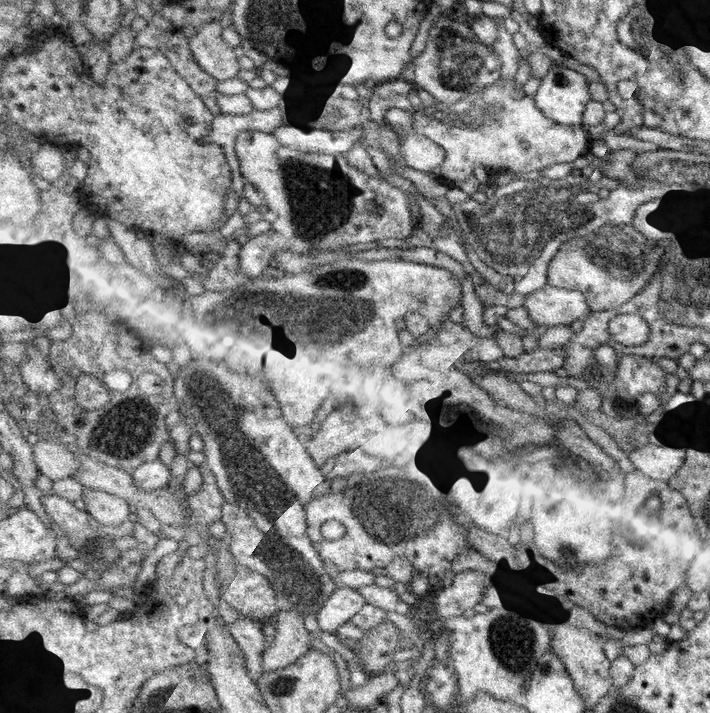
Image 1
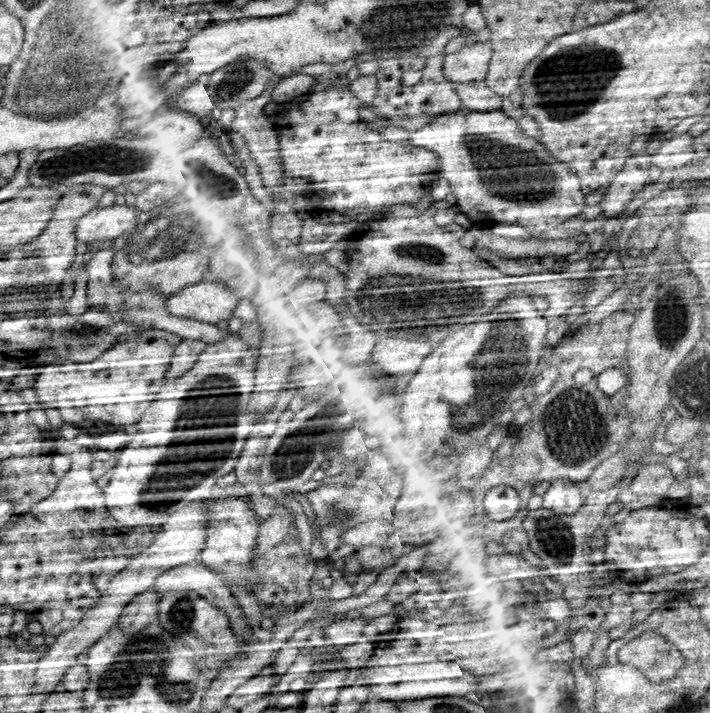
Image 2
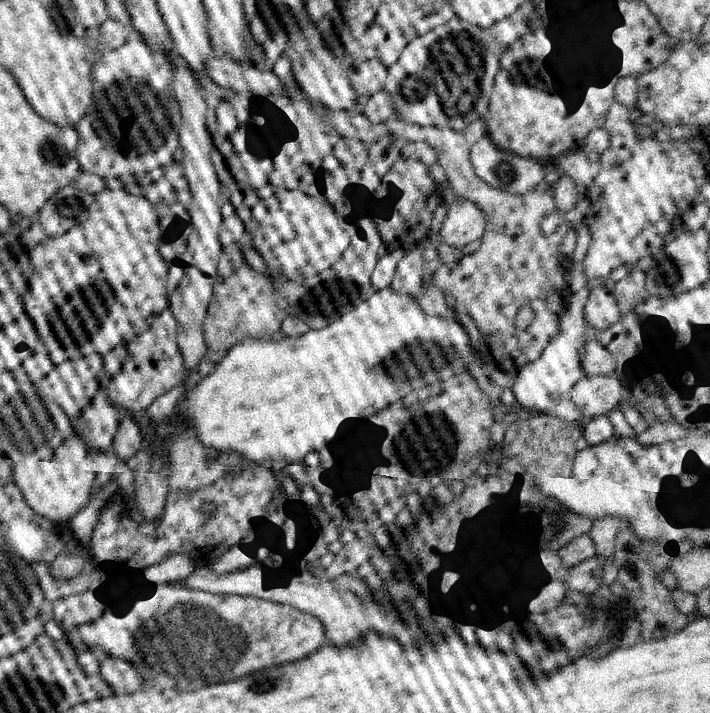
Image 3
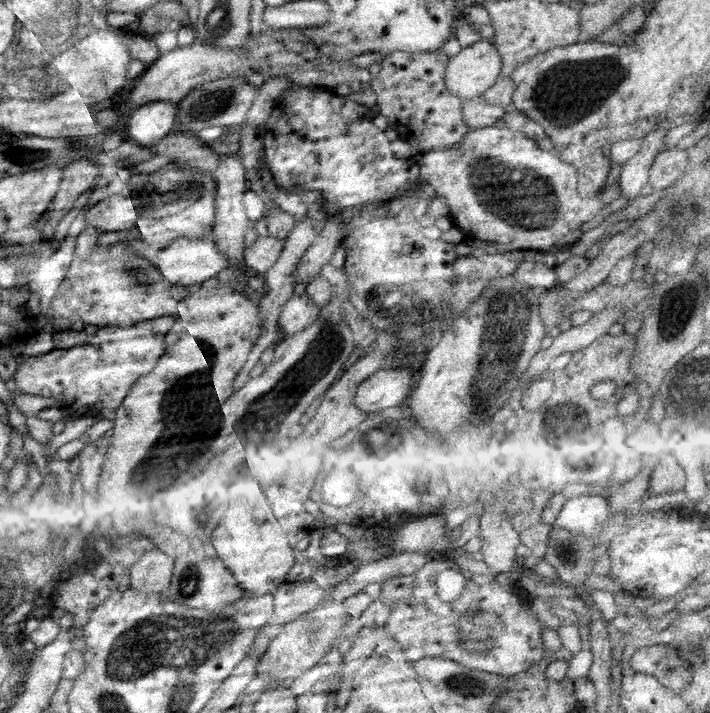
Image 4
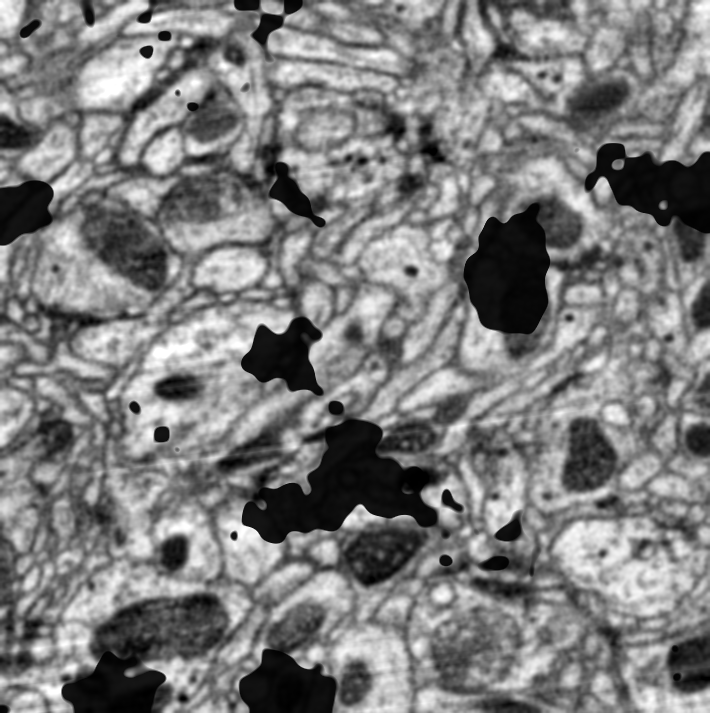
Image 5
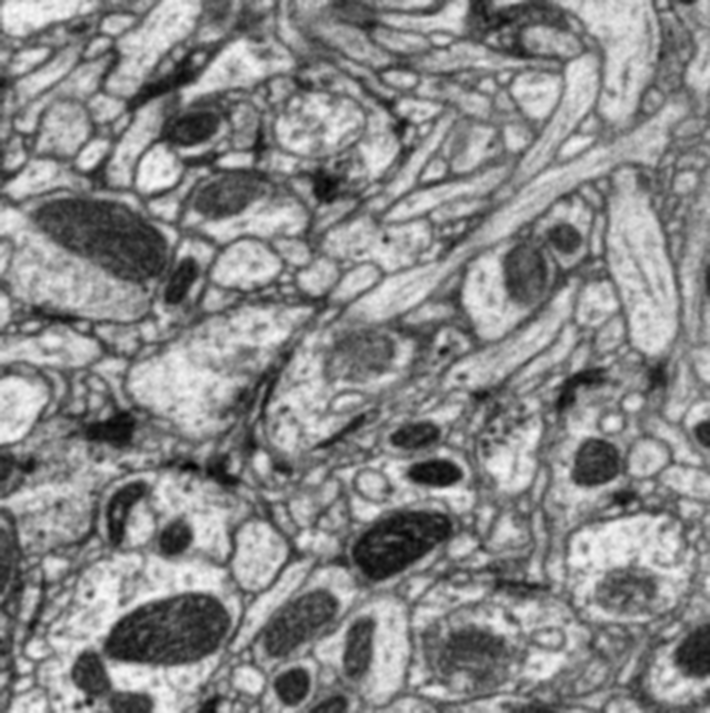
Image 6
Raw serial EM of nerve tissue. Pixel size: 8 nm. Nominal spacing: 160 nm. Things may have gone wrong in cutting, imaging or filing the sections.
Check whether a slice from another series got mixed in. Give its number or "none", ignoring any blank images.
3

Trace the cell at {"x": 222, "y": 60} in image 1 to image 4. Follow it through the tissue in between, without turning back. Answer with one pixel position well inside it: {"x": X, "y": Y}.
{"x": 524, "y": 28}

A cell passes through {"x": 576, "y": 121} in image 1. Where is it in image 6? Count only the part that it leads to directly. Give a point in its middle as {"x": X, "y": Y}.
{"x": 159, "y": 171}

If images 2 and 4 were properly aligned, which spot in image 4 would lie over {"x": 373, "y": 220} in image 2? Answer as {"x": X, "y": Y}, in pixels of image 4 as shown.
{"x": 367, "y": 232}

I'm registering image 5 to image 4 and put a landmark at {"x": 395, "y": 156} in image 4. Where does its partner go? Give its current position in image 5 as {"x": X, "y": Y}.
{"x": 413, "y": 169}

